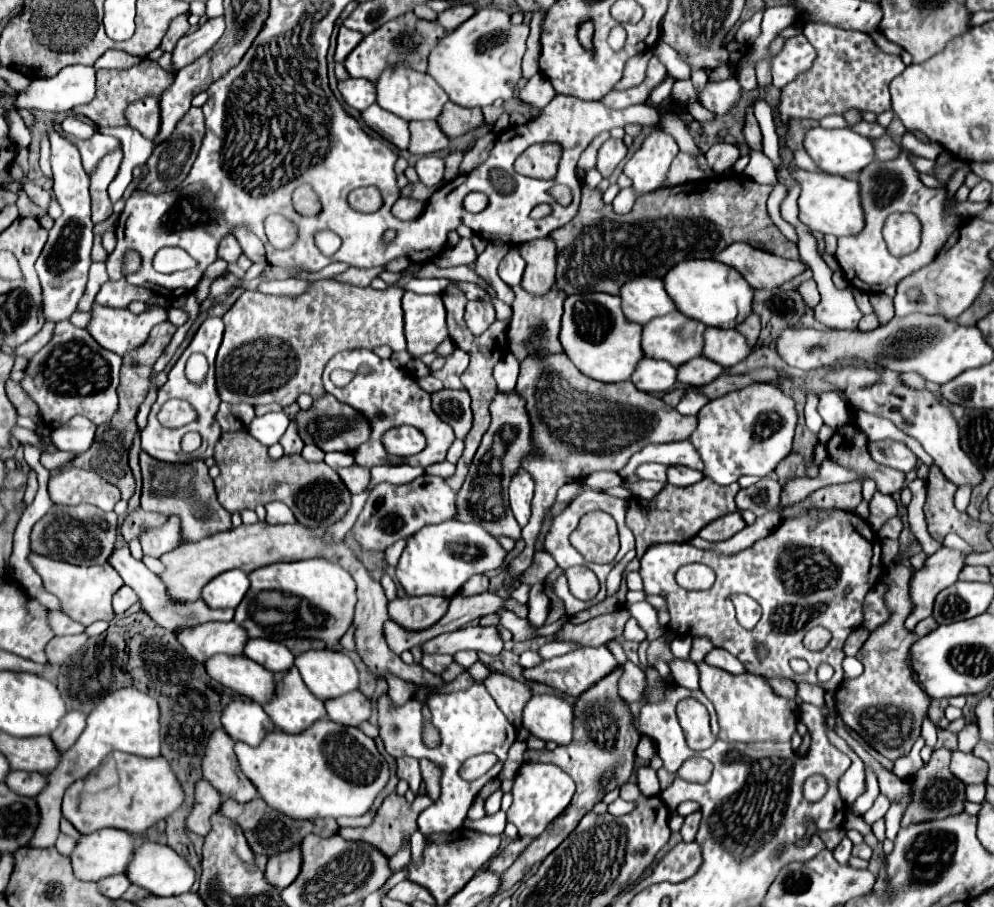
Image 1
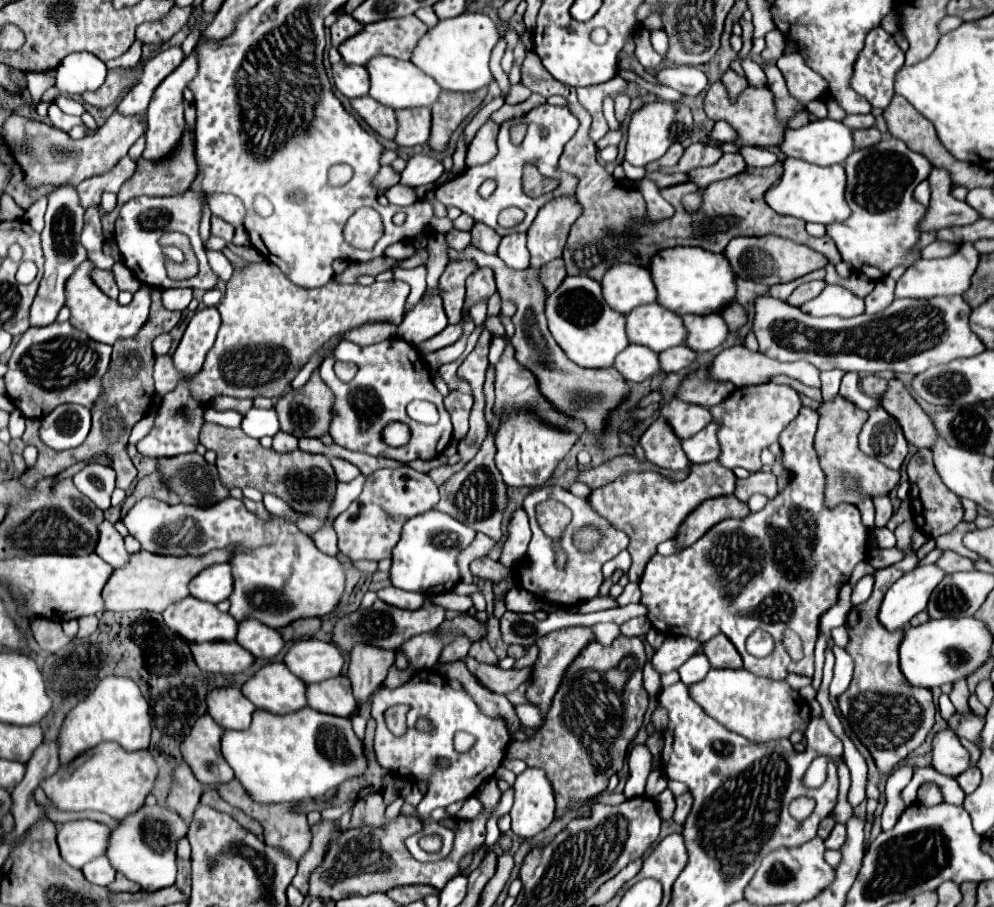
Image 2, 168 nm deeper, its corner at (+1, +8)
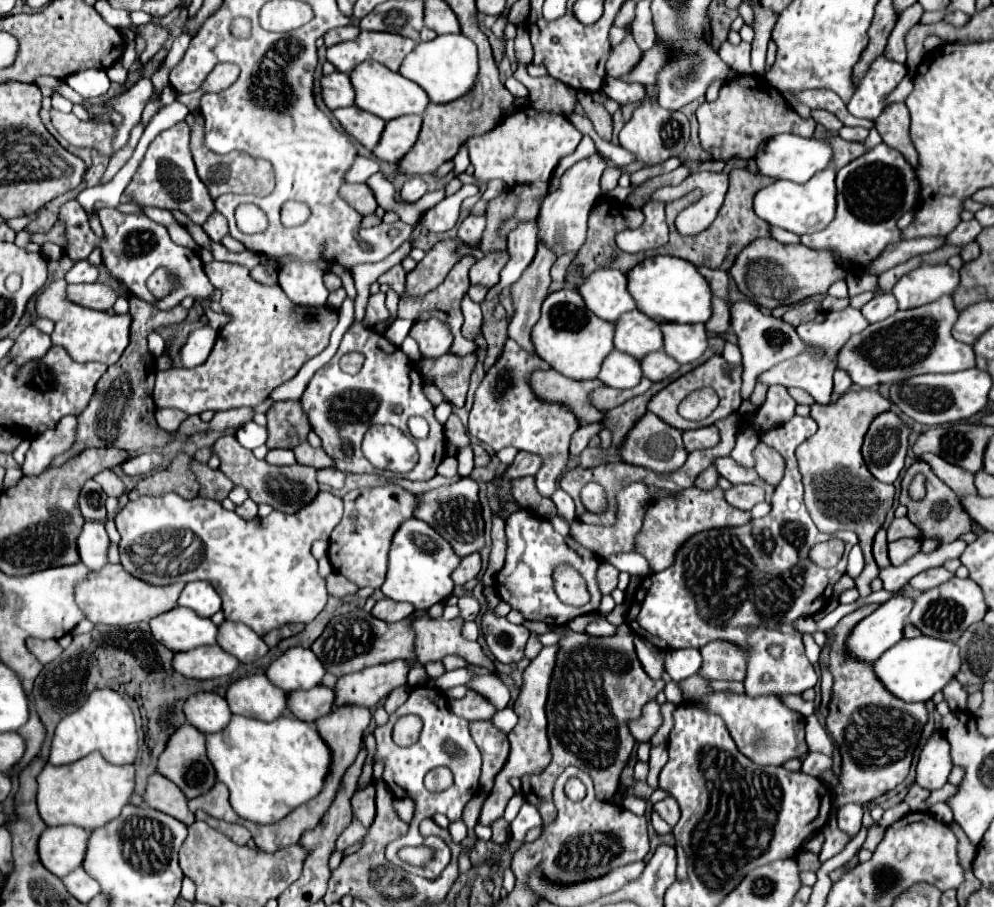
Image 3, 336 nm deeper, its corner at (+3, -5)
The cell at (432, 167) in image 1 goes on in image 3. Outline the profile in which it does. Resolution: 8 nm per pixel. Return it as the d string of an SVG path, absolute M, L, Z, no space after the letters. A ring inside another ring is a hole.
M410 177L402 189L400 189L400 201L402 203L416 203L426 193L426 183L422 177Z

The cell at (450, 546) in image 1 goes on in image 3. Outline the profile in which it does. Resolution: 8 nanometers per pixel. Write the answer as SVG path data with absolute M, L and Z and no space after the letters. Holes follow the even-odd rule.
M406 519L392 537L390 561L382 593L394 601L408 601L416 609L428 609L434 603L446 601L452 593L454 583L450 583L450 573L458 567L460 557L454 555L452 547L424 521Z

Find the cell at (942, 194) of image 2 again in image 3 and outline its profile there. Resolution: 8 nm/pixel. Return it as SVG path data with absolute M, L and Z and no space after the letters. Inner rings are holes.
M944 237L942 239L910 239L910 241L890 243L890 247L886 247L886 251L878 259L874 259L874 263L870 263L868 273L870 275L880 275L890 267L908 261L910 257L932 253L942 245L944 245Z

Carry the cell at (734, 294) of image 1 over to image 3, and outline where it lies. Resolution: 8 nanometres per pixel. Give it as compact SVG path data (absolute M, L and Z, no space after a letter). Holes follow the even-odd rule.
M648 257L626 273L628 291L638 309L656 323L704 323L710 319L712 289L692 263L678 257Z

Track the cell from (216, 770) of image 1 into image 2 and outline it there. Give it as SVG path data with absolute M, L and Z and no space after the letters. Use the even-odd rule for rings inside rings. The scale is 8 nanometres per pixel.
M212 716L200 718L190 736L182 742L182 756L184 762L192 768L194 776L204 786L220 786L230 784L236 776L234 770L228 766L220 752L220 738L224 730L212 722Z

